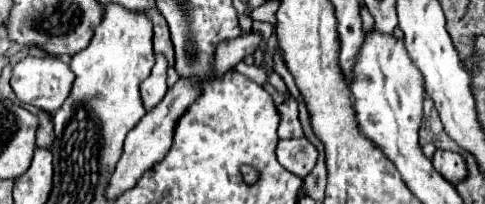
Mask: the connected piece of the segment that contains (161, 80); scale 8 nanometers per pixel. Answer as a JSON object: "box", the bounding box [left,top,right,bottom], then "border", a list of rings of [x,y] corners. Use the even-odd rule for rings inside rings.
{"box":[140,54,168,110],"border":[[[156,54],[156,64],[152,68],[152,74],[140,86],[140,94],[142,94],[146,110],[154,108],[164,98],[164,94],[168,90],[166,68],[168,68],[168,60],[164,58],[164,54]]]}

